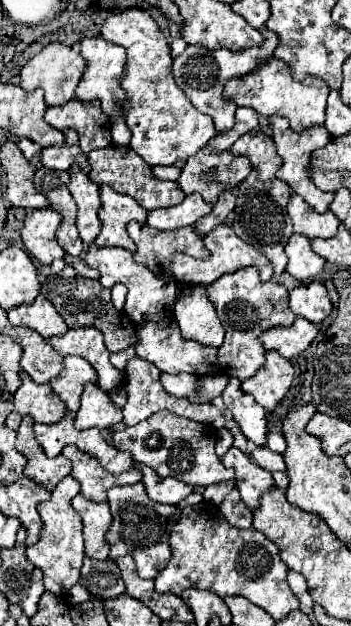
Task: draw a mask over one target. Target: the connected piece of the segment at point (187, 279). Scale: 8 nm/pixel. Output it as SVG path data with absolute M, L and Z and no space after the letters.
M219 225L217 229L213 229L209 235L205 235L205 247L207 251L211 253L209 259L191 259L189 255L175 255L173 259L173 275L179 283L193 283L193 285L207 285L209 281L215 281L217 277L225 275L225 273L235 273L237 269L243 269L243 267L249 267L249 265L255 265L261 273L261 279L269 281L273 277L273 265L269 263L269 259L265 259L265 255L255 249L253 245L241 241L231 227L227 225Z

